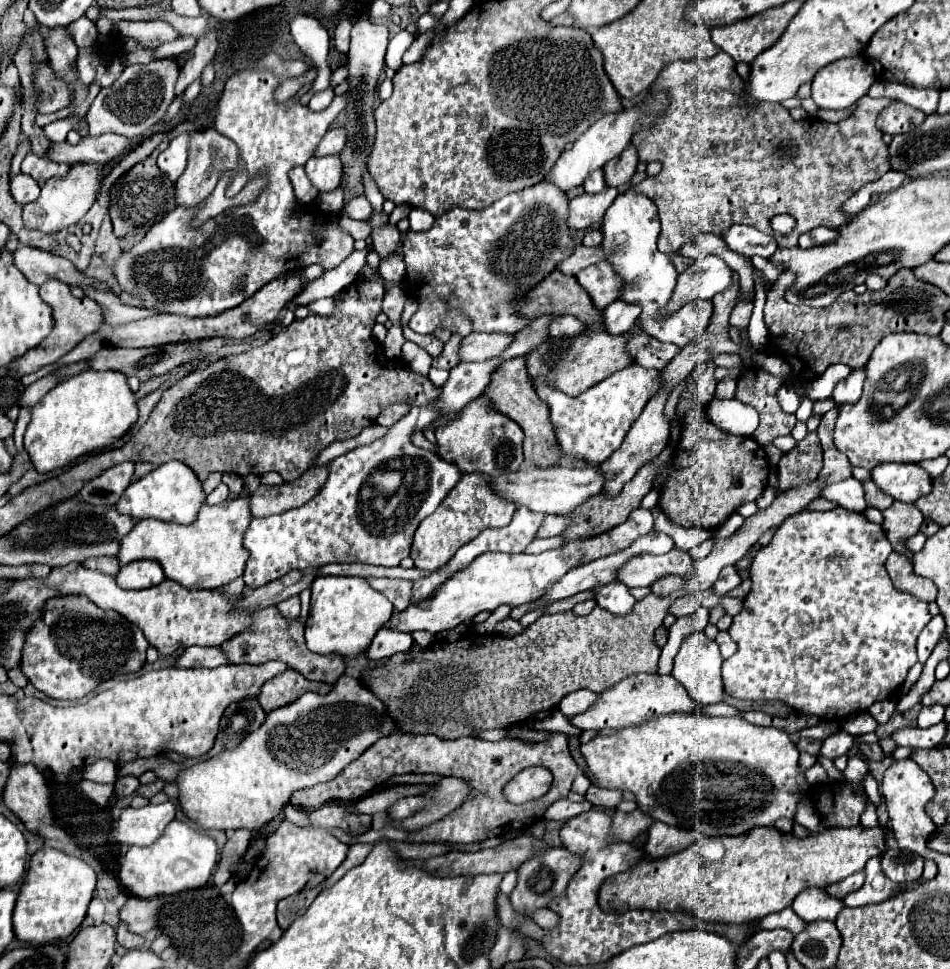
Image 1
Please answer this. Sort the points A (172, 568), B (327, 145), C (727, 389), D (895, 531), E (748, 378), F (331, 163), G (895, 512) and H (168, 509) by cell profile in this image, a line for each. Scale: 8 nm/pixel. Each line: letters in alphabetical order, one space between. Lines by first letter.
A
B
C
D G
E
F
H

